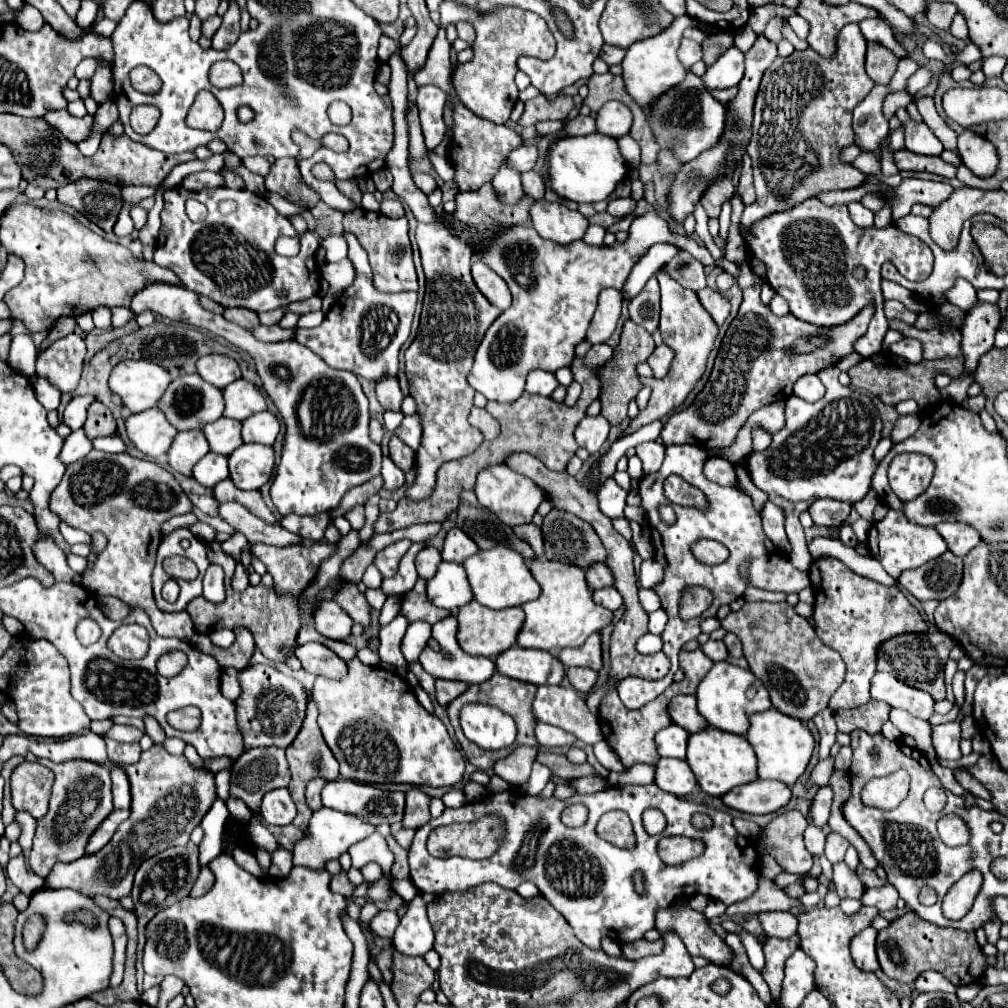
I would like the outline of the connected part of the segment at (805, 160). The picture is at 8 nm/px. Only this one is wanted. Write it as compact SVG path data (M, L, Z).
M847 24L837 38L837 52L833 58L825 60L813 48L803 52L793 52L787 58L777 58L763 74L753 114L751 142L747 144L747 154L753 160L753 176L757 202L745 206L741 216L743 234L751 232L751 226L765 218L767 214L775 214L779 210L789 210L791 206L805 202L809 198L819 196L829 190L849 190L859 188L865 182L865 174L855 170L853 164L841 162L841 150L853 146L855 132L851 126L853 108L871 92L875 86L873 80L865 72L865 50L867 42L859 32L857 24Z

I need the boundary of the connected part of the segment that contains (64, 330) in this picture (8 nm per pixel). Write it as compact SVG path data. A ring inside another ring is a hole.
M59 318L59 320L55 322L55 326L51 328L51 332L47 334L47 338L45 338L45 342L43 342L41 346L41 352L44 351L51 342L67 336L75 326L77 326L75 318Z

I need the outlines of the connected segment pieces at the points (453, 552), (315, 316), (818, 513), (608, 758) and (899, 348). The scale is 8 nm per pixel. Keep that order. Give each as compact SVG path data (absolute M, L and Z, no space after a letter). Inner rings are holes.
M451 528L447 538L445 538L445 546L443 546L443 560L447 562L457 562L463 564L465 558L473 556L475 552L479 552L479 546L459 528Z
M322 310L310 312L299 317L297 326L298 328L311 328L318 326L321 322L323 322L324 318L325 314Z
M815 500L809 508L815 526L827 526L827 528L843 526L849 518L849 512L851 504L839 500Z
M601 740L600 742L593 745L593 752L599 763L609 771L621 772L627 769L621 763L619 757L615 754L606 740Z
M905 338L897 344L891 346L891 352L893 354L901 354L907 362L921 362L923 360L923 348L921 348L921 342L919 340L911 340L911 338Z

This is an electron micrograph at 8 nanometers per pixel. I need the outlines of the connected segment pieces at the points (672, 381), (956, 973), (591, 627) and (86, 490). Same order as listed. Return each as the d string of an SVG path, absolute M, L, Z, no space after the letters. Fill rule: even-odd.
M661 272L657 274L657 280L659 280L659 286L661 286L661 324L659 324L659 332L663 336L663 342L669 348L675 350L675 360L671 364L669 374L663 380L639 376L642 384L653 388L653 394L651 394L649 404L637 414L637 418L633 418L629 422L629 426L625 430L621 430L619 438L627 436L627 434L633 434L635 430L643 428L645 424L651 424L655 420L663 420L673 408L683 404L687 394L695 388L697 380L703 376L707 356L709 356L709 352L713 348L713 342L715 342L715 336L719 332L717 324L707 314L707 310L703 310L703 306L701 306L695 292L679 286L673 278L669 278L667 274L661 274Z
M907 912L895 918L877 936L877 956L881 970L899 982L913 984L925 970L937 970L945 974L955 986L969 984L979 978L987 966L995 966L995 956L985 956L975 940L975 932L963 932L955 928L939 928L921 920L915 912Z
M537 558L529 564L529 570L541 584L543 592L537 600L523 604L527 618L517 638L519 646L543 648L547 652L559 652L567 646L581 646L587 640L587 636L605 628L613 620L611 610L593 602L593 592L587 586L585 572L581 568Z
M91 450L85 458L67 466L63 480L51 492L51 512L61 520L85 532L103 532L109 538L107 548L93 562L89 572L81 574L81 586L97 596L115 596L129 606L143 608L161 636L191 640L195 626L187 612L161 612L151 590L151 572L155 552L161 542L161 522L175 514L189 514L193 504L181 490L171 472L155 462L139 460L129 454L107 454Z

